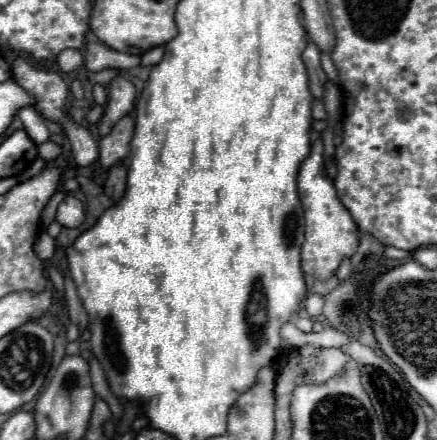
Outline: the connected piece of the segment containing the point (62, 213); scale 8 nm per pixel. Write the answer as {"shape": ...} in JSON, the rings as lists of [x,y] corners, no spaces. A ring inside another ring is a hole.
{"shape":[[[65,196],[63,202],[61,202],[59,208],[57,208],[55,220],[57,220],[61,226],[77,228],[77,226],[83,222],[83,218],[85,218],[85,214],[83,214],[83,204],[81,204],[75,196]]]}

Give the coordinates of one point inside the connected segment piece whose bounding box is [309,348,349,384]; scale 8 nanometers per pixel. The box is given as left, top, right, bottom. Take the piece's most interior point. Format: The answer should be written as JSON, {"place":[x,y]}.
{"place":[331,360]}

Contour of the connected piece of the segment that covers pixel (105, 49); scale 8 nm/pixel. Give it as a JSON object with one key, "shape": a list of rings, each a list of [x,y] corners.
{"shape":[[[87,42],[85,48],[85,66],[89,70],[103,70],[103,68],[135,68],[141,64],[139,56],[123,54],[117,50],[111,50],[109,46],[101,42]]]}

